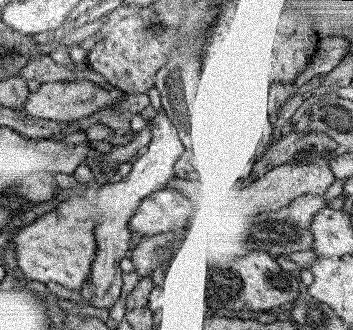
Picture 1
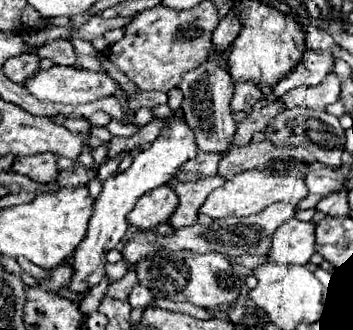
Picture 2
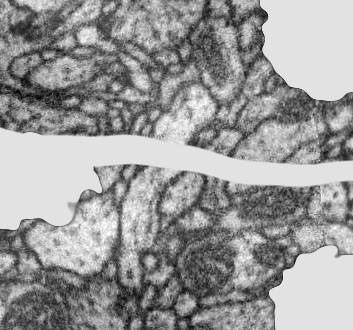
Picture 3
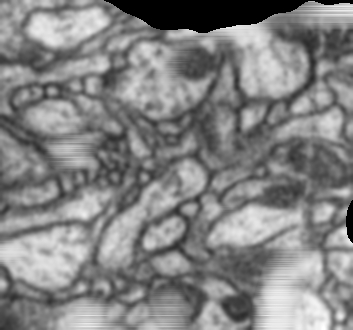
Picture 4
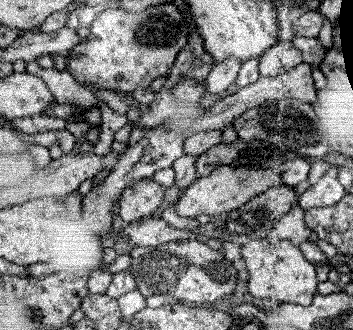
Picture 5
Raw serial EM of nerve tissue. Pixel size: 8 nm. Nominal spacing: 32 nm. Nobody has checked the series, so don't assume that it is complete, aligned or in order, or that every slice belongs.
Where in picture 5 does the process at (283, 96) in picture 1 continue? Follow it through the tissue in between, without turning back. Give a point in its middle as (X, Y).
(224, 74)

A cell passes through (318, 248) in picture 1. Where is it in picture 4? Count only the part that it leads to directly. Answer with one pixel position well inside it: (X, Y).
(308, 269)

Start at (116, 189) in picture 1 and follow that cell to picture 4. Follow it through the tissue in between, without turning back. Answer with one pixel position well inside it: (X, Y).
(185, 180)

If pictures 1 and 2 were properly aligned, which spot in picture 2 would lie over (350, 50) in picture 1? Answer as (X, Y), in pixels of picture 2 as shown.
(337, 66)

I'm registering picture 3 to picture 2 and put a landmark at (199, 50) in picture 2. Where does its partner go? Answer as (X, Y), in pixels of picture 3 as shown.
(198, 2)

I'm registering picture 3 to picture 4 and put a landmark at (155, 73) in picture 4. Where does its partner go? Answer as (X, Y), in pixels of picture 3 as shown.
(146, 4)

